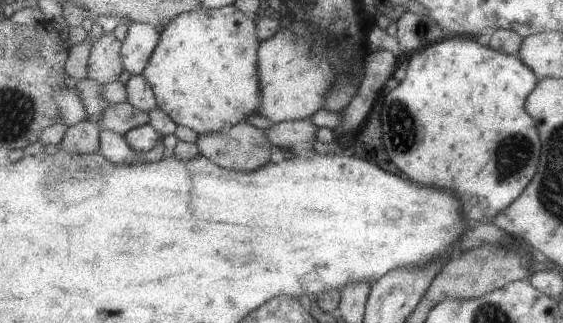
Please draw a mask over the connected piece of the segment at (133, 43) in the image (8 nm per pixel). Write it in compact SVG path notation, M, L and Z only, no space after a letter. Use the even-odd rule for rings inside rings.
M133 22L129 26L122 45L121 63L131 76L144 73L157 45L160 44L160 33L155 26L149 22Z

